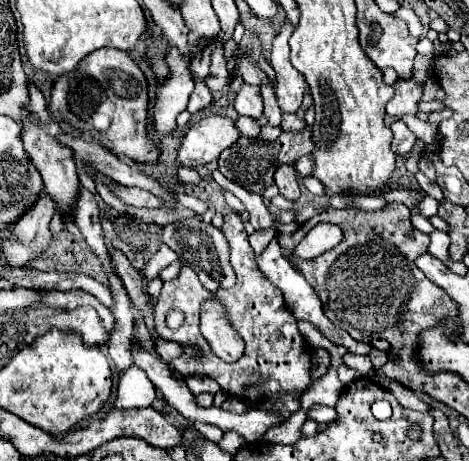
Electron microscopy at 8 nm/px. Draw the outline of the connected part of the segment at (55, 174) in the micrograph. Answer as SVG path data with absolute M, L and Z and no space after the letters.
M28 83L28 93L30 93L30 101L28 101L28 107L26 107L28 117L22 119L22 143L24 143L24 149L26 149L28 157L30 157L30 161L34 163L34 167L40 173L46 193L54 197L56 205L62 211L68 211L68 207L74 203L78 187L80 187L80 181L78 181L78 175L76 175L74 153L72 153L72 149L68 149L66 145L62 145L58 141L58 135L62 135L64 131L50 117L50 111L48 111L48 105L46 105L46 99L44 99L42 91L34 83Z

